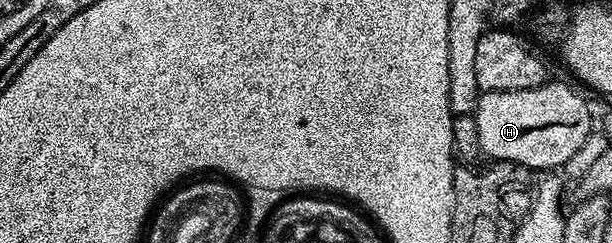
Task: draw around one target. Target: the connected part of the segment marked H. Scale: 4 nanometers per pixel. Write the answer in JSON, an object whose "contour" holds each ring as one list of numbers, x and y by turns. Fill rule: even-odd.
{"contour":[[553,81,532,89,482,92,472,122,478,130,478,143,490,161,517,163,534,173,549,167,565,168,592,130,585,97,577,95,568,84]]}

